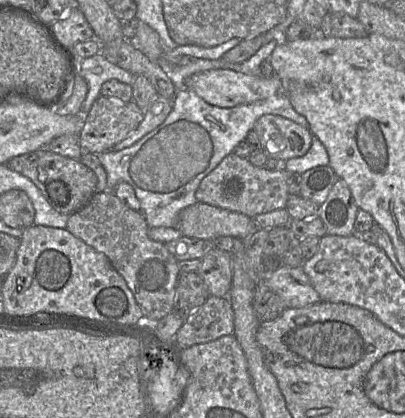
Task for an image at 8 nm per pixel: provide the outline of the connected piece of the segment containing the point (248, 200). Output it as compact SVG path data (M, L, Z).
M231 153L231 154L227 155L218 164L218 166L216 166L216 168L214 168L206 177L204 177L202 179L202 181L200 182L200 184L196 190L195 197L196 197L197 202L206 203L206 204L209 204L209 205L212 205L215 207L219 207L219 208L223 208L223 209L233 211L233 212L239 212L241 214L248 216L249 218L254 218L255 216L257 216L259 214L271 212L271 211L278 210L278 209L284 209L286 207L286 203L289 198L288 179L290 177L290 174L298 174L298 173L289 173L286 170L272 171L272 170L266 169L265 167L256 167L250 163L248 158L241 158L241 157L235 155L234 153Z

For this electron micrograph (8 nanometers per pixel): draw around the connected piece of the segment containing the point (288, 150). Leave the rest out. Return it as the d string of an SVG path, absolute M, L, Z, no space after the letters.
M266 114L254 124L253 130L260 141L261 150L269 158L287 161L304 156L312 142L309 128L287 118Z

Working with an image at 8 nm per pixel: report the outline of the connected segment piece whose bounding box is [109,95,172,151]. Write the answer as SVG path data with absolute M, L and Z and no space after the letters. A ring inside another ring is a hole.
M158 96L144 112L144 118L139 126L125 139L113 146L109 151L120 151L130 147L149 132L161 125L172 110L172 100Z

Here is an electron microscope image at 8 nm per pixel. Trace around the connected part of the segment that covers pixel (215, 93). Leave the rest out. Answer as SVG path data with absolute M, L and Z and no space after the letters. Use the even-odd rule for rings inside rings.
M215 69L196 73L185 81L185 89L192 90L208 104L221 108L250 104L285 93L283 83L276 75L271 78L265 78L246 75L230 69Z

